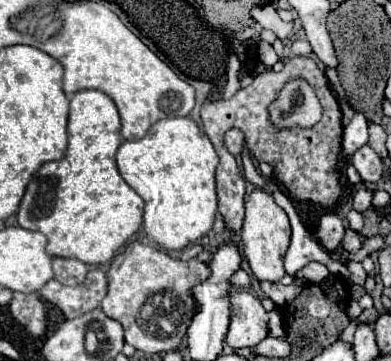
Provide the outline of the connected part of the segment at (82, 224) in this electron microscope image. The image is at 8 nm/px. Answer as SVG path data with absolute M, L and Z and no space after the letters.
M82 90L76 92L70 100L68 116L68 150L62 160L46 162L32 176L26 194L18 208L18 224L32 232L42 232L48 238L46 252L50 256L76 258L84 264L102 264L112 260L116 250L126 244L126 240L136 234L142 224L144 200L124 182L116 168L116 150L122 144L120 134L120 116L116 104L110 96L100 90Z

